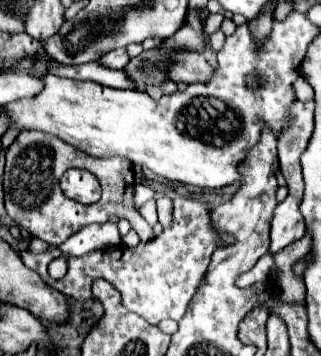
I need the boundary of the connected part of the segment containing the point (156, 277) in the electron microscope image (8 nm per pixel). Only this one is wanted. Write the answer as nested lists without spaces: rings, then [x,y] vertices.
[[[175,197],[173,201],[173,225],[165,229],[159,237],[139,243],[137,247],[107,247],[101,251],[93,251],[83,257],[69,257],[69,271],[63,279],[51,279],[47,273],[47,265],[61,255],[59,247],[51,247],[47,253],[33,255],[27,251],[27,241],[17,249],[23,263],[29,269],[35,269],[41,279],[51,285],[53,289],[75,297],[75,299],[89,299],[91,297],[91,283],[97,277],[105,277],[115,285],[123,297],[123,305],[147,319],[151,325],[157,325],[163,319],[183,317],[191,297],[195,295],[207,267],[211,253],[217,245],[217,237],[213,229],[209,229],[209,213],[207,207],[199,201],[187,197]]]

